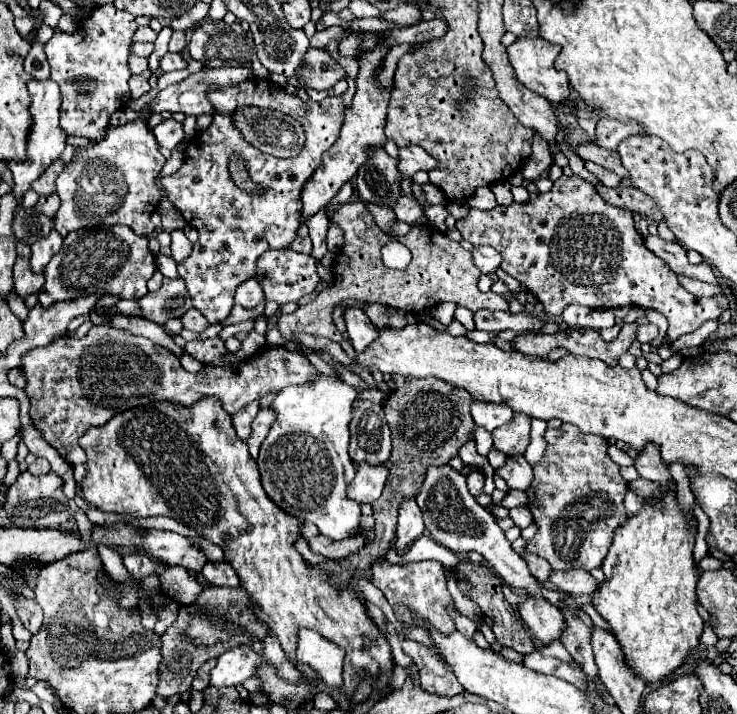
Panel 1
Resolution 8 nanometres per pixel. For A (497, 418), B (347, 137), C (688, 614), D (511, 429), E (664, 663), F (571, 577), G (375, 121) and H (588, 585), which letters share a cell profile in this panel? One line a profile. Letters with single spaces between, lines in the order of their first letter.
A
B G
C E
D
F H

